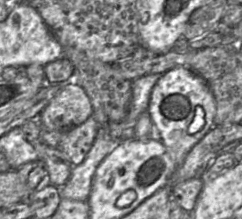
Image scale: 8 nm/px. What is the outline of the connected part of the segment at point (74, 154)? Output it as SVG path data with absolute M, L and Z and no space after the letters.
M91 115L85 122L78 126L63 131L59 147L69 158L73 166L79 165L90 151L100 124Z

